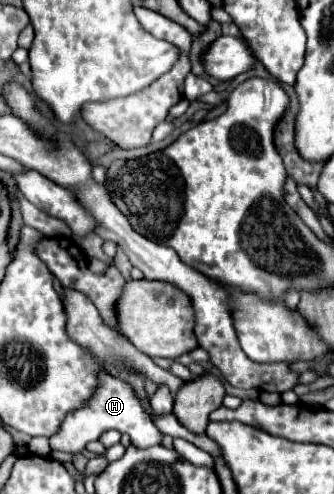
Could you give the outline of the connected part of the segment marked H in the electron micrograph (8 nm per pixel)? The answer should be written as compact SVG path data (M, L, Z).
M109 374L101 376L101 386L95 390L95 396L89 400L89 404L81 410L69 412L67 418L63 420L59 432L55 436L51 436L51 448L53 450L61 450L61 452L83 452L85 446L93 440L99 440L99 436L105 430L119 430L119 432L127 432L131 436L131 444L139 446L139 448L149 448L155 444L161 444L161 432L155 428L155 424L149 420L149 416L143 412L139 400L135 398L133 390L129 384L111 378Z

